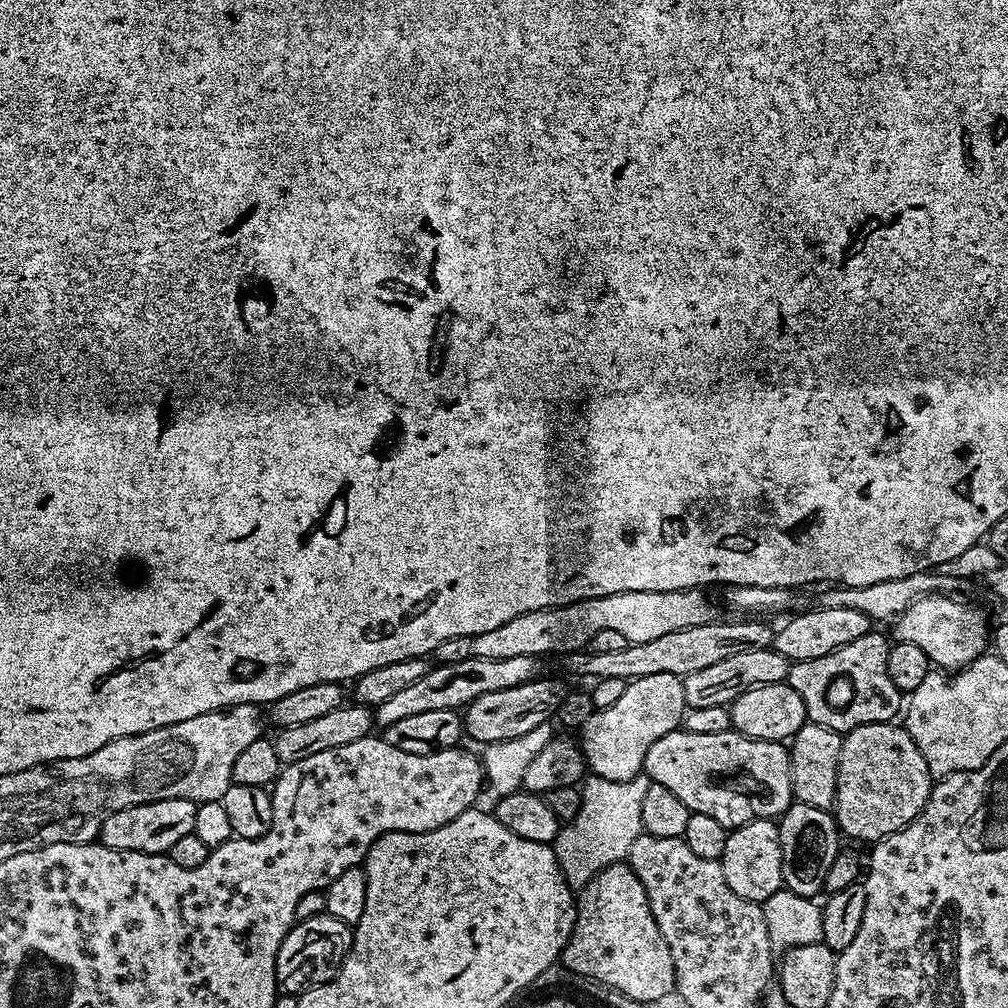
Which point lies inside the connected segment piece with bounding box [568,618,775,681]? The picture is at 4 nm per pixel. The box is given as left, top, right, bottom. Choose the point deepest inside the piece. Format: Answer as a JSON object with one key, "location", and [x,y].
{"location":[682,652]}

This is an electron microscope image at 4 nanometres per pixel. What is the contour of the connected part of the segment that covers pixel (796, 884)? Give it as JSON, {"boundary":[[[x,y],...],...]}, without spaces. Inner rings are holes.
{"boundary":[[[793,802],[779,817],[778,827],[782,846],[783,887],[796,895],[819,897],[819,892],[825,891],[824,883],[830,874],[830,865],[842,847],[842,833],[835,815],[827,808]]]}

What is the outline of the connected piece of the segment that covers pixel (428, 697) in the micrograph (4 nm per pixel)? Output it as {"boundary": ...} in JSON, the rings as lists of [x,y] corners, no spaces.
{"boundary":[[[514,655],[509,661],[483,661],[480,657],[466,659],[465,662],[441,664],[430,668],[417,682],[378,704],[374,710],[375,723],[382,728],[393,725],[399,719],[422,714],[423,711],[440,709],[461,709],[467,707],[484,693],[509,689],[537,679],[540,675],[541,661],[534,656]]]}

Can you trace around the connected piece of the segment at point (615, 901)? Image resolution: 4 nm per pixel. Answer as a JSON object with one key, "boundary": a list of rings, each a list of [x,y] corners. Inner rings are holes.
{"boundary":[[[626,862],[607,864],[585,888],[579,889],[576,921],[562,953],[562,964],[575,976],[594,978],[626,994],[626,998],[634,998],[641,1006],[673,995],[676,971],[670,946],[666,946],[666,938],[654,922],[638,874]]]}

